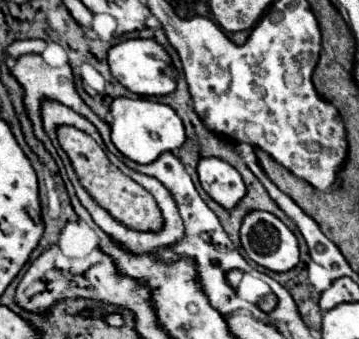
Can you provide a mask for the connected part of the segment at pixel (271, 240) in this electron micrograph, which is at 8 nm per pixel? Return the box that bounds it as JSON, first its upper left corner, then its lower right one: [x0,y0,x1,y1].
[241,211,299,271]

